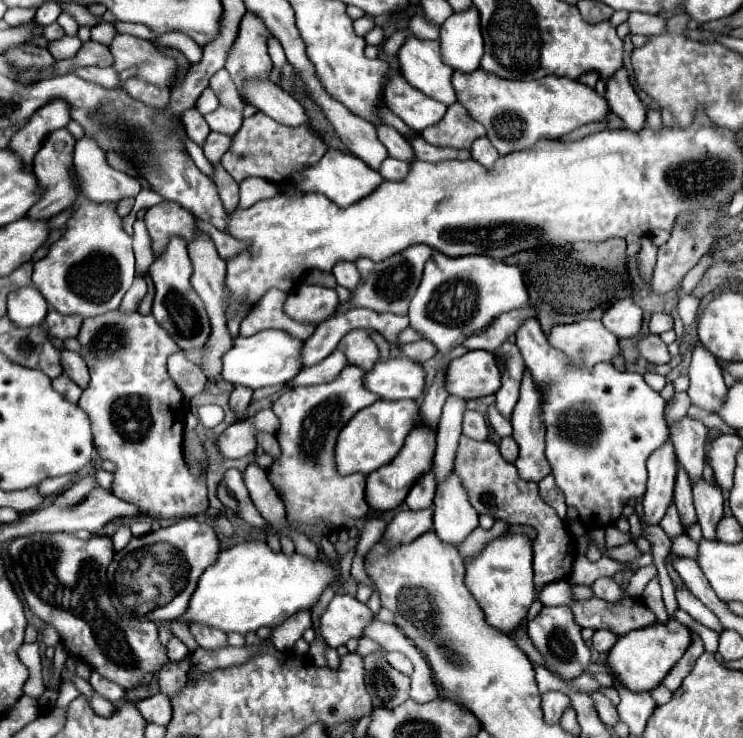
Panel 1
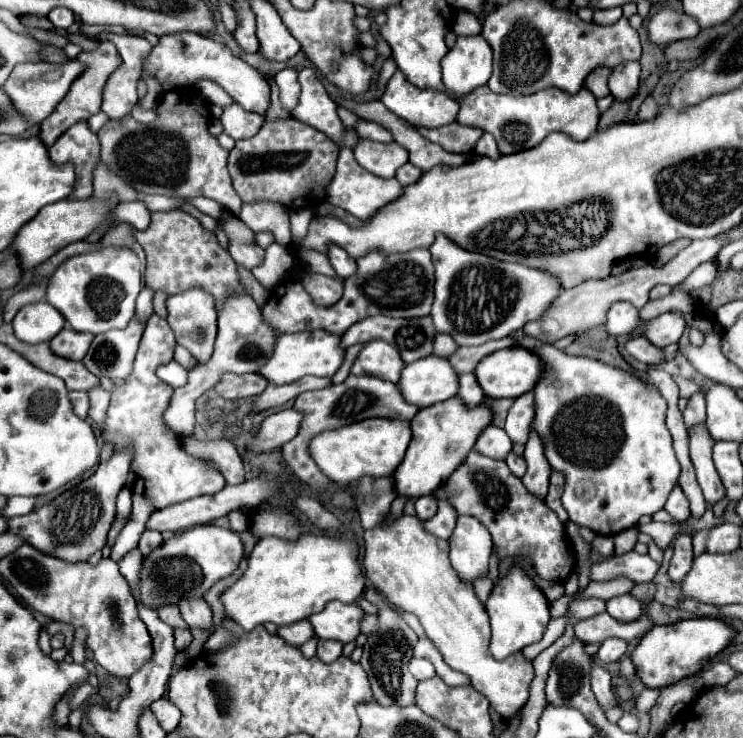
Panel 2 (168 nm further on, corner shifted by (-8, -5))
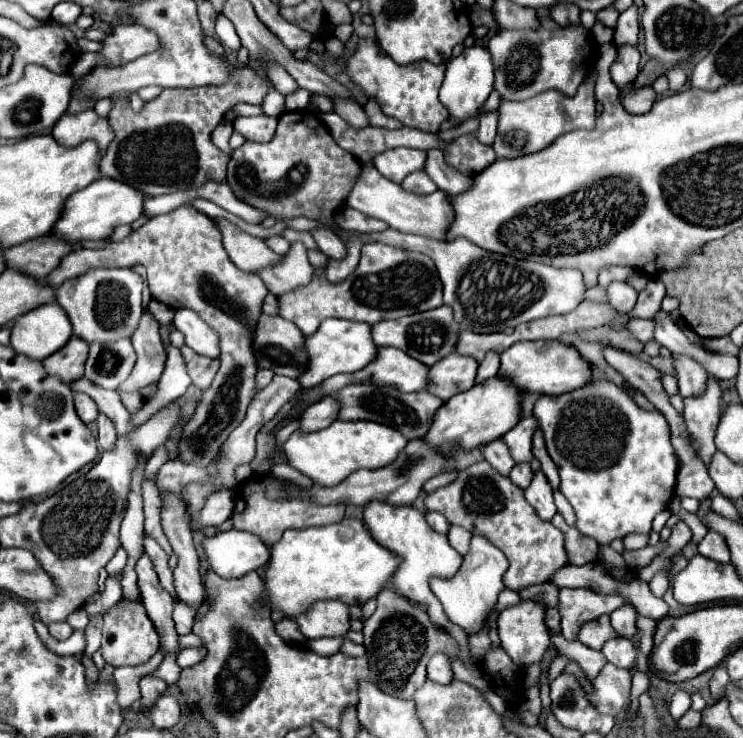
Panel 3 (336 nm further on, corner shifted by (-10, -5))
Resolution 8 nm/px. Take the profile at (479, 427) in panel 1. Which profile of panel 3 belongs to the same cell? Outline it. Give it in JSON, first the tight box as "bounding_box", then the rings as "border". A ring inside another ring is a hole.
{"bounding_box":[483,439,515,475],"border":[[[495,439],[495,441],[489,441],[487,445],[483,445],[483,457],[501,475],[509,475],[511,467],[515,465],[515,461],[511,459],[511,453],[507,451],[507,443],[503,443],[503,439]]]}

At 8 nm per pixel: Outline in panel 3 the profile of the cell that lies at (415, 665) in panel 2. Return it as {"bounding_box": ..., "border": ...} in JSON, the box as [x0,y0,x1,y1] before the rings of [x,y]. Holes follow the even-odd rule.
{"bounding_box":[427,653,453,683],"border":[[[439,653],[439,655],[433,655],[431,661],[427,663],[427,679],[435,681],[435,683],[451,683],[453,679],[453,673],[451,673],[451,667],[449,667],[449,659]]]}

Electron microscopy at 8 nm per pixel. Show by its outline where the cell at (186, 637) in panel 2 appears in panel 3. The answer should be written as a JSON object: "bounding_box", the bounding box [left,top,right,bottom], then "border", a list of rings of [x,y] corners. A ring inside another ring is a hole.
{"bounding_box":[173,603,195,635],"border":[[[177,603],[175,605],[175,611],[173,611],[173,621],[175,621],[175,629],[179,635],[189,635],[191,633],[191,627],[193,627],[193,621],[195,621],[195,611],[193,607],[185,605],[185,603]]]}

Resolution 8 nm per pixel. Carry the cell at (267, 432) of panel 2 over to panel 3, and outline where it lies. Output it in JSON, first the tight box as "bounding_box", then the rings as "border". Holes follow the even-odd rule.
{"bounding_box":[299,397,337,433],"border":[[[323,397],[321,401],[309,405],[301,415],[299,415],[299,431],[301,433],[311,433],[311,431],[319,431],[325,429],[327,425],[331,425],[335,421],[337,415],[337,403],[331,397]]]}

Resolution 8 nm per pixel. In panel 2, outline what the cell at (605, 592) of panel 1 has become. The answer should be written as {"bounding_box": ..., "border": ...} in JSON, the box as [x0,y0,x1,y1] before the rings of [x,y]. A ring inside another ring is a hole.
{"bounding_box":[607,595,641,623],"border":[[[619,595],[607,601],[607,613],[619,623],[631,623],[641,617],[641,601],[633,595]]]}

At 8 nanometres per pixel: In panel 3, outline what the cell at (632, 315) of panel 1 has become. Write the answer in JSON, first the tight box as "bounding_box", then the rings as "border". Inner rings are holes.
{"bounding_box":[607,283,637,313],"border":[[[611,283],[607,287],[607,297],[609,297],[609,305],[619,311],[619,313],[629,313],[633,307],[635,307],[635,301],[637,301],[637,291],[627,285],[627,283]]]}

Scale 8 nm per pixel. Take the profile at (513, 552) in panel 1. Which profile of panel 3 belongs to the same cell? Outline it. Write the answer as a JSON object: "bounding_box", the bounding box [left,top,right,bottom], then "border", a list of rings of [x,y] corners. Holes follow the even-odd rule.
{"bounding_box":[497,599,549,665],"border":[[[523,599],[513,607],[507,607],[499,613],[497,617],[497,631],[499,631],[499,639],[503,649],[507,651],[507,655],[513,659],[513,663],[517,665],[533,665],[539,663],[545,649],[549,647],[549,627],[545,625],[545,611],[547,607],[539,601],[533,599]]]}

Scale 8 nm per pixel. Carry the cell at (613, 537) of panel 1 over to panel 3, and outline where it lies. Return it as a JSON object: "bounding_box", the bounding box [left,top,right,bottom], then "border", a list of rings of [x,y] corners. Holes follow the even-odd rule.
{"bounding_box":[623,533,649,551],"border":[[[631,533],[631,535],[625,535],[625,537],[623,537],[623,545],[625,545],[625,549],[629,549],[629,551],[647,547],[647,541],[649,541],[649,535],[641,535],[641,533]]]}

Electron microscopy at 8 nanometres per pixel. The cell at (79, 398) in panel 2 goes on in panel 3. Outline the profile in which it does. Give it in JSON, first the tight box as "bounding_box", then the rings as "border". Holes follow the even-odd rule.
{"bounding_box":[75,393,99,423],"border":[[[75,393],[75,411],[83,423],[95,421],[95,417],[99,413],[99,409],[95,407],[95,401],[85,393]]]}

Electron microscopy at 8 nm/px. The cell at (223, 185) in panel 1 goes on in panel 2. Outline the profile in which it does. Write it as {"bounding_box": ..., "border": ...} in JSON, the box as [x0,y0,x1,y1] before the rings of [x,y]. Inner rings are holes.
{"bounding_box":[99,87,241,215],"border":[[[175,87],[163,93],[155,107],[157,119],[149,125],[133,117],[125,117],[123,121],[109,119],[99,129],[101,163],[139,193],[183,199],[207,197],[221,203],[231,215],[239,215],[241,199],[235,195],[227,171],[229,151],[207,131],[211,105],[195,95],[199,95],[195,87]]]}

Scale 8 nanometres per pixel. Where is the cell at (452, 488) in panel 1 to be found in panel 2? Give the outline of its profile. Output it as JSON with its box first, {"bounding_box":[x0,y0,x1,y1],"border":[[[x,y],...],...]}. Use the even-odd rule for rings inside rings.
{"bounding_box":[449,517,493,583],"border":[[[459,517],[449,545],[453,569],[463,583],[473,583],[479,577],[487,577],[493,543],[483,523],[477,523],[477,519]]]}

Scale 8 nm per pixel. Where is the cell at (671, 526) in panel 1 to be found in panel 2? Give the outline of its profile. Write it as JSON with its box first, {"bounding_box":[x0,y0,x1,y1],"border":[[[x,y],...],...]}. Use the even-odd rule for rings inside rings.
{"bounding_box":[669,535,693,581],"border":[[[679,535],[675,537],[675,555],[669,567],[669,575],[673,577],[673,581],[681,581],[693,563],[693,547],[691,547],[691,539],[687,535]]]}

